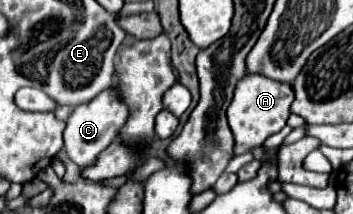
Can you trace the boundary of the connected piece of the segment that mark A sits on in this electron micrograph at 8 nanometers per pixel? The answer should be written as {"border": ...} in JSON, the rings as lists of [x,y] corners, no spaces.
{"border":[[[247,73],[235,89],[235,97],[227,109],[229,127],[235,137],[235,155],[247,153],[251,147],[263,145],[265,139],[277,131],[281,131],[289,117],[289,105],[293,101],[293,89],[287,83],[269,79],[265,75]]]}

